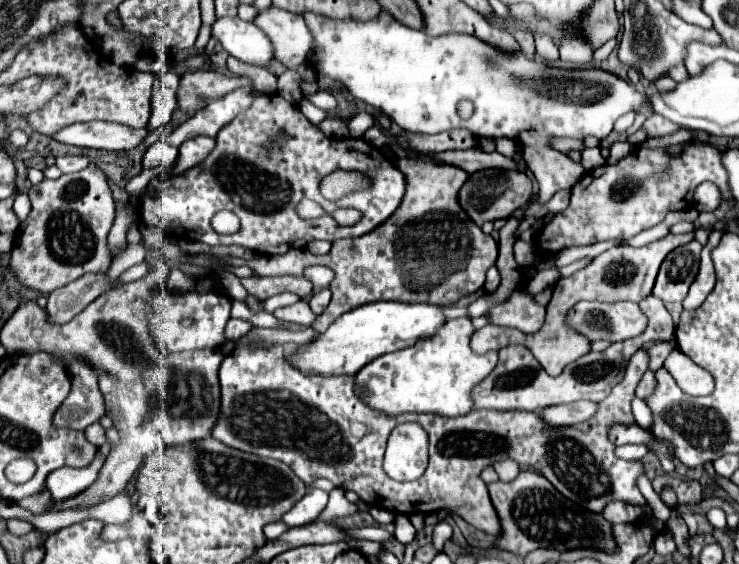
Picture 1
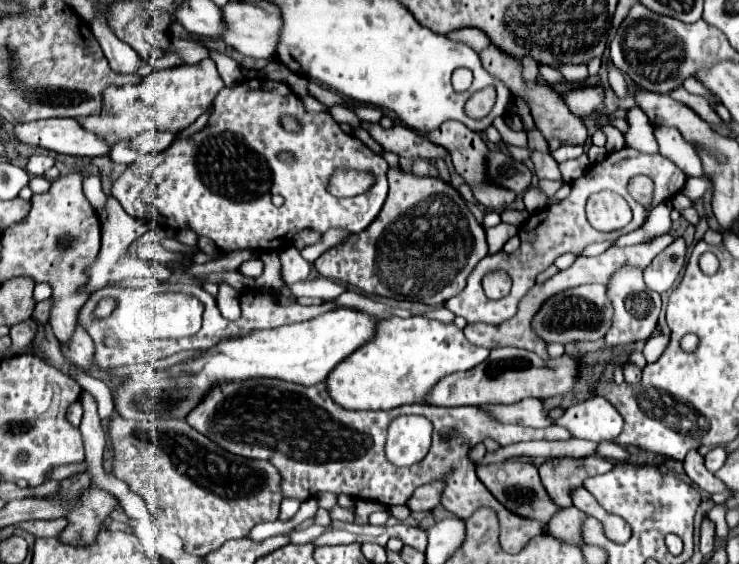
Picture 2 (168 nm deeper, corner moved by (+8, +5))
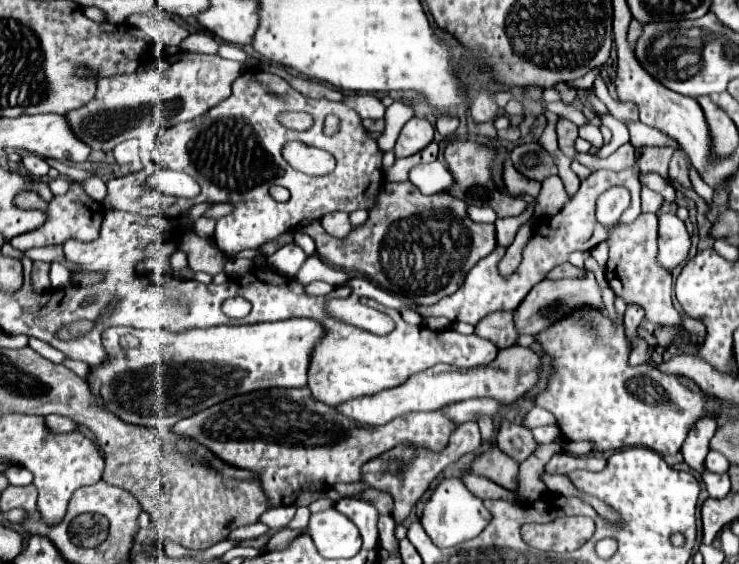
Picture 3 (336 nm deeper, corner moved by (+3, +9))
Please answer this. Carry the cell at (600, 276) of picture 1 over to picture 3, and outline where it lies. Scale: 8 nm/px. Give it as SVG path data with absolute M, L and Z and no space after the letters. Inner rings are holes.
M500 311L500 313L490 313L484 319L478 321L476 331L478 337L492 341L498 349L512 347L520 335L514 327L514 313L512 311Z

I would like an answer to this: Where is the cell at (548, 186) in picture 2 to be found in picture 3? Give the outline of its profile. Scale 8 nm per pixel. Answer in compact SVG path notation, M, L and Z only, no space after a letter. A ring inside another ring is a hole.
M536 200L530 203L530 205L526 207L526 211L524 211L522 215L518 215L518 217L496 219L496 223L494 223L494 225L496 225L496 239L498 239L498 245L508 247L508 245L514 241L516 231L532 219L532 215L534 215L534 207L536 207Z

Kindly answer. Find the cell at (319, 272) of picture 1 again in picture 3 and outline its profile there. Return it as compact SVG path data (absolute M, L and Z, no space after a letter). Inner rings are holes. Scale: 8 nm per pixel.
M288 243L280 247L272 257L268 257L268 267L274 267L274 271L284 277L294 277L306 259L308 255L298 245Z

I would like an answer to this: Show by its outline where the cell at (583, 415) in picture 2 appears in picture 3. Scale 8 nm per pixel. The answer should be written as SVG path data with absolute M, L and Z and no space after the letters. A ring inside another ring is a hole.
M534 407L522 421L528 429L534 429L534 427L540 427L540 425L552 425L552 423L558 423L554 419L554 415L542 407Z

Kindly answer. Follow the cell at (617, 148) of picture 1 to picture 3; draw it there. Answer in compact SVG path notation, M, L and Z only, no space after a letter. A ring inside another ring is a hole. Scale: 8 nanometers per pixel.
M584 125L584 127L580 127L578 129L578 133L580 133L580 137L582 139L586 139L586 141L590 141L592 145L596 145L596 147L602 147L602 133L600 133L600 129L596 127L596 125Z

